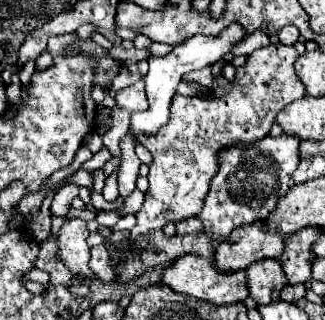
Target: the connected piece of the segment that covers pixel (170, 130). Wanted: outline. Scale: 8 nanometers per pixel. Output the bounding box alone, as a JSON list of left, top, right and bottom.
[129,44,305,244]

